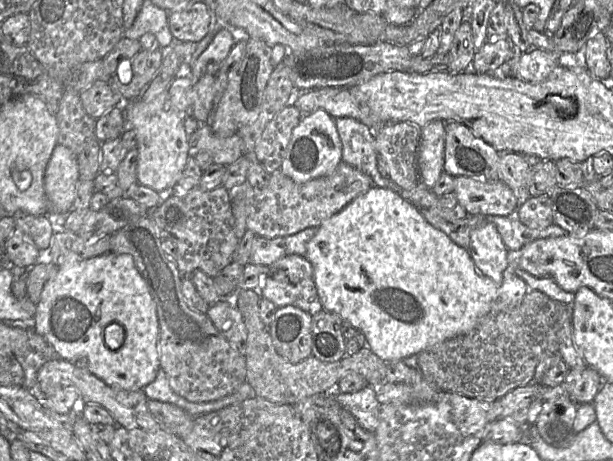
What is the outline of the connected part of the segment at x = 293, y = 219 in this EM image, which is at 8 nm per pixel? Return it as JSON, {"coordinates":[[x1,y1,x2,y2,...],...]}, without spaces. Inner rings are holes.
{"coordinates":[[340,161,332,173,305,183,297,183,277,170,262,189,253,188,246,180,228,191,231,191,232,198,244,200,247,208,247,229,261,237,275,238,293,235,308,227,319,227,373,186,374,182,369,175]]}

